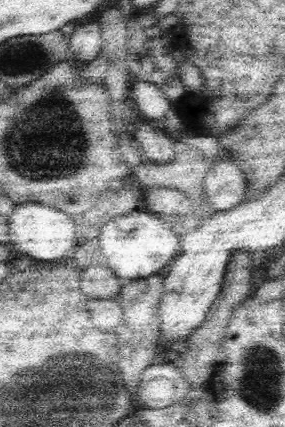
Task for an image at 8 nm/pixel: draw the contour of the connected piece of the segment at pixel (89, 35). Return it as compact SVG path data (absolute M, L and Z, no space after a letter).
M89 21L75 27L71 37L71 52L79 63L95 61L102 51L101 29L98 21Z

